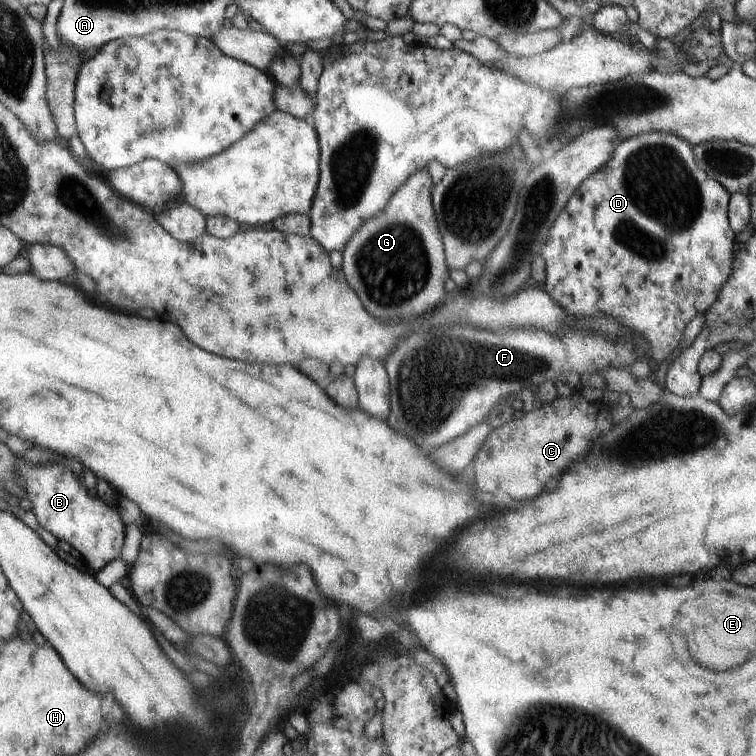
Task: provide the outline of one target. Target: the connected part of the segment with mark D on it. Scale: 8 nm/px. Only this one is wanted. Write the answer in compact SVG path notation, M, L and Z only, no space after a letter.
M656 131L642 133L623 141L616 141L615 146L610 160L582 181L582 184L568 199L564 210L558 214L549 228L547 240L541 248L541 256L544 258L546 268L546 281L541 287L569 315L582 319L605 315L618 321L622 327L641 335L651 345L650 356L660 364L681 344L684 329L688 326L691 318L709 309L718 293L721 293L724 281L727 281L730 276L734 260L732 246L735 238L735 232L730 226L727 215L731 193L718 181L710 178L706 171L697 165L693 146L673 134Z

